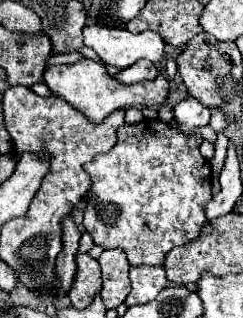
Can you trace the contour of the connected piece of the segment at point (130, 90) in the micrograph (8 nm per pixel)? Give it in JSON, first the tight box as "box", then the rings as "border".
{"box":[43,60,169,124],"border":[[[79,60],[77,64],[61,64],[61,66],[49,66],[45,72],[43,82],[51,90],[51,94],[63,98],[67,104],[71,104],[75,110],[79,110],[91,124],[101,124],[113,110],[125,110],[129,106],[141,108],[141,106],[159,106],[165,102],[169,94],[169,80],[159,74],[157,80],[151,82],[139,82],[125,86],[117,82],[113,76],[109,76],[105,64],[99,60]]]}

